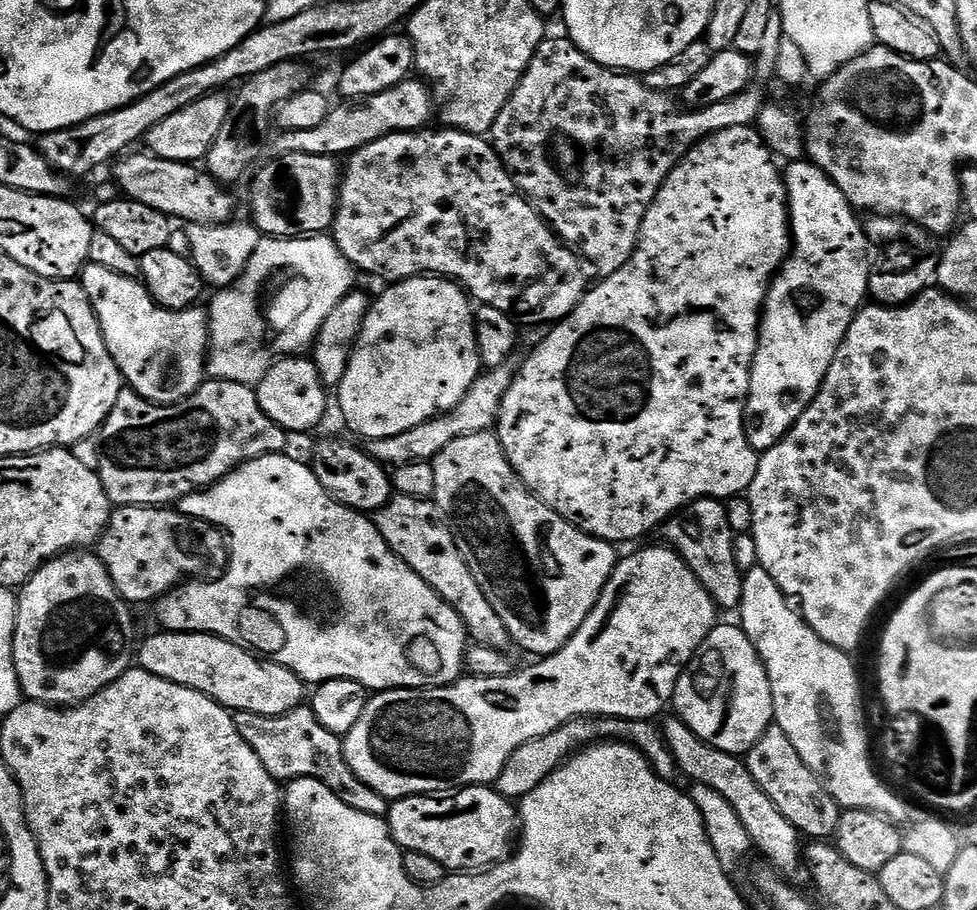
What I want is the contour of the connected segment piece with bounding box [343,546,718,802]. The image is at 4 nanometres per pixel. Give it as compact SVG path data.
M644 548L633 556L628 556L619 561L613 570L611 578L606 582L594 610L582 622L582 626L567 640L563 648L559 648L553 656L545 656L537 659L536 664L529 668L513 670L508 676L477 676L465 675L463 678L447 684L441 688L391 688L388 692L377 692L369 699L366 710L362 710L362 718L354 722L354 730L350 730L343 737L344 757L350 766L350 770L366 786L370 786L378 794L382 794L390 802L401 800L407 796L427 796L429 794L448 794L453 790L462 788L474 788L477 786L495 785L496 779L502 774L510 754L518 750L526 742L534 738L542 738L558 726L570 722L578 716L595 716L597 718L615 718L617 720L652 720L663 710L672 704L672 695L676 693L676 679L679 678L686 665L692 660L693 654L700 648L700 643L708 636L708 631L714 627L718 610L709 598L709 594L697 580L697 576L686 566L686 562L672 548Z

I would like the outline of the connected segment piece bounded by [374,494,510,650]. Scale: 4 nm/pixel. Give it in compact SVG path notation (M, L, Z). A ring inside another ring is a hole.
M393 495L389 504L374 513L374 523L393 554L402 557L410 570L414 570L418 578L425 580L460 615L464 629L475 643L501 650L509 647L510 637L506 626L502 626L502 618L494 614L494 606L486 602L486 594L482 594L478 582L474 582L470 566L462 562L454 534L431 499Z

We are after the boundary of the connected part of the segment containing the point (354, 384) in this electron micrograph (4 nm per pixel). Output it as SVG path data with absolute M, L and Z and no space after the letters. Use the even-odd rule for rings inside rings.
M421 274L385 288L388 289L377 300L375 297L371 301L346 378L342 378L338 389L340 412L349 430L364 436L365 441L394 438L394 434L414 430L414 426L450 411L466 398L470 386L482 371L476 349L474 304L455 280Z

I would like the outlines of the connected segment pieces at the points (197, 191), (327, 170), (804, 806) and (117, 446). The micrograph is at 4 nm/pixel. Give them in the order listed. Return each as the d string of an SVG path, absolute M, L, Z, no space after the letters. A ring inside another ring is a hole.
M144 150L135 152L121 155L111 165L112 176L127 199L142 202L142 206L150 206L173 221L184 220L185 225L227 224L233 219L235 198L228 193L231 191L227 187L221 186L207 171L200 169L199 172L196 164L163 160Z
M285 152L275 157L252 180L251 223L268 238L324 234L332 227L342 168L334 156Z
M770 727L758 738L758 742L746 754L746 763L754 782L762 786L762 794L778 806L782 818L799 830L801 837L824 842L835 837L840 821L841 807L824 788L811 770L798 758L788 735L778 727ZM812 836L812 837L808 837Z
M205 379L200 385L200 389L194 394L187 396L185 400L180 400L176 404L152 404L149 400L143 398L136 392L125 390L118 394L118 402L114 402L114 410L104 419L104 425L100 427L98 433L98 447L100 449L100 461L96 471L100 474L100 481L106 490L109 500L116 506L172 506L179 502L183 496L188 496L191 492L201 488L209 488L216 484L223 476L230 475L240 465L248 460L253 460L259 456L270 456L280 454L285 451L284 448L290 440L289 433L284 431L282 426L278 426L262 410L258 402L255 391L249 385L239 384L238 382L226 382L225 380Z

